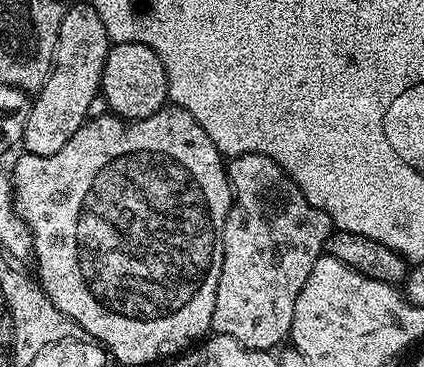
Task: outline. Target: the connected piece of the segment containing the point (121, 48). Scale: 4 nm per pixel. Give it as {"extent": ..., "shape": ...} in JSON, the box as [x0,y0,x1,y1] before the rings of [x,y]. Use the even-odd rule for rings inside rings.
{"extent":[100,43,169,121],"shape":[[[115,43],[106,55],[106,67],[100,80],[100,97],[115,116],[126,121],[141,121],[169,104],[168,80],[162,59],[142,43]]]}

